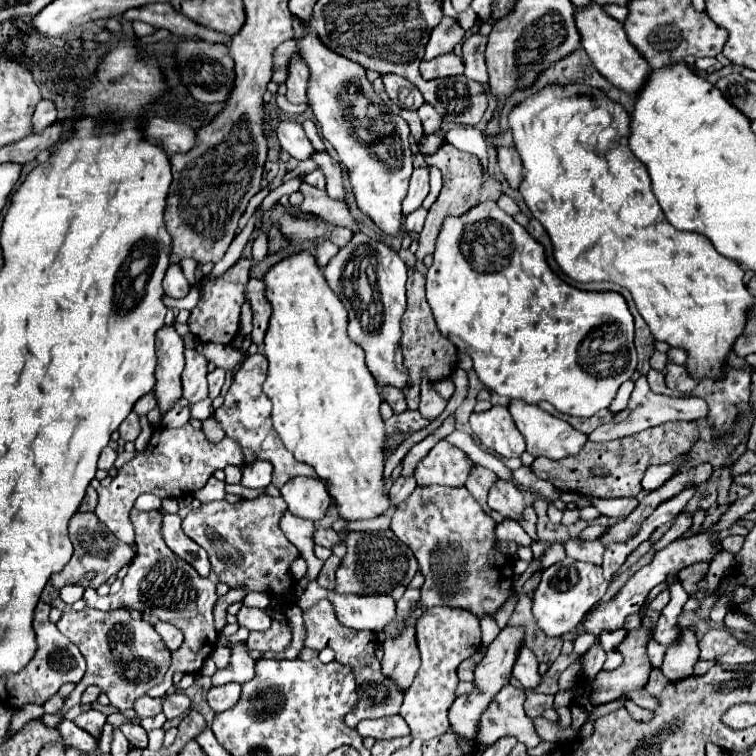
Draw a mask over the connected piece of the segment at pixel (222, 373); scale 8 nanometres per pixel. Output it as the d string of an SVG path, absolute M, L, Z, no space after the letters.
M216 368L207 375L209 393L209 399L215 399L219 393L221 393L221 387L225 383L226 371L221 368Z

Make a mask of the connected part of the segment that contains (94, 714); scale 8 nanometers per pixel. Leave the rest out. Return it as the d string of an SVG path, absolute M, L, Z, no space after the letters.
M95 709L83 711L79 717L75 717L75 723L77 723L81 729L89 731L95 739L99 739L101 729L103 729L103 725L105 725L105 721L107 721L107 715L105 715L105 713L101 713L101 711L95 711Z

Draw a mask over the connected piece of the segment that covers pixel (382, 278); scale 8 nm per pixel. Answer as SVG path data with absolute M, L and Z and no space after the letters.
M353 233L351 241L339 249L339 253L327 263L325 279L337 293L349 313L349 337L353 343L363 347L367 367L375 377L377 385L405 387L407 373L403 369L403 357L399 351L401 339L401 317L407 307L405 281L407 267L401 257L385 243L371 239L365 233Z

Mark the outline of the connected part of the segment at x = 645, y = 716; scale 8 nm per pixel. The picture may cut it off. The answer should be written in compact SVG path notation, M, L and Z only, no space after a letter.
M627 700L625 707L632 718L638 722L647 722L651 720L653 716L651 710L639 707L632 700Z

